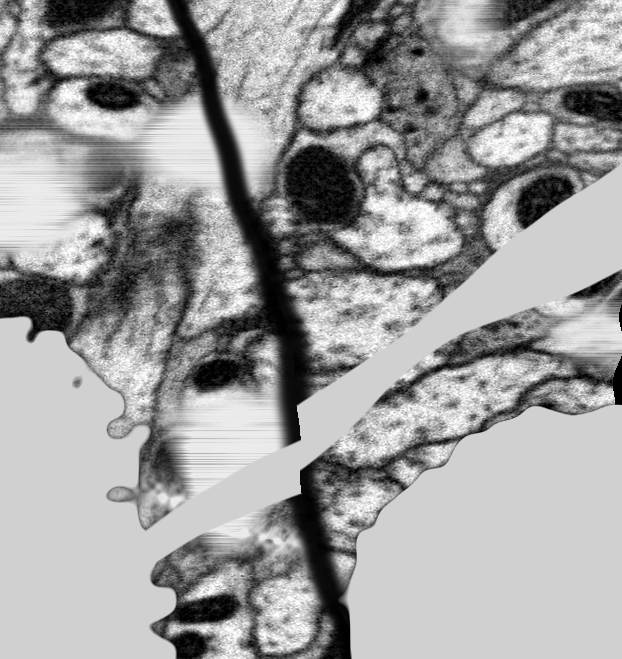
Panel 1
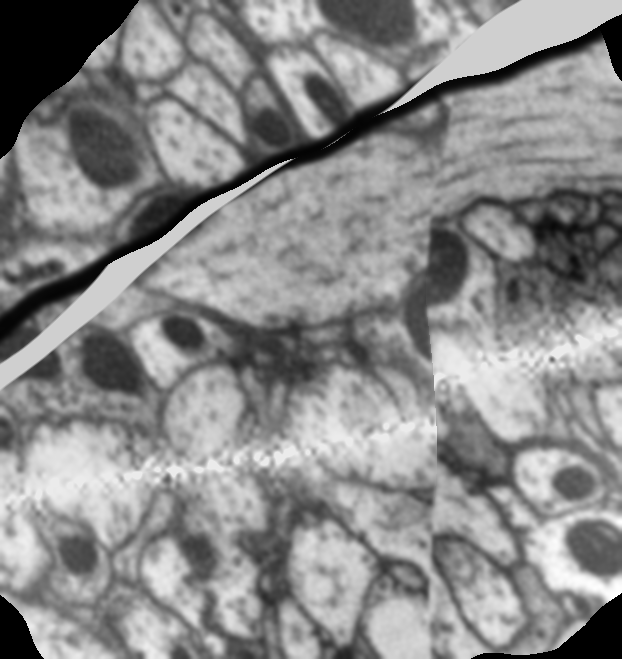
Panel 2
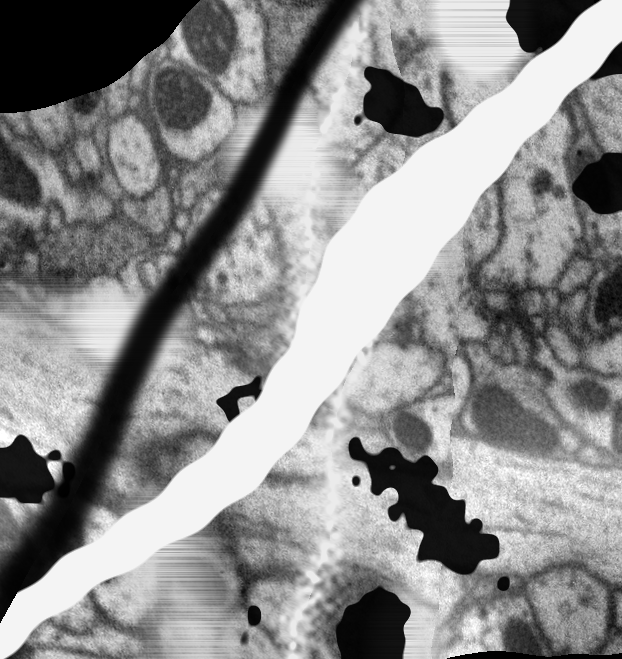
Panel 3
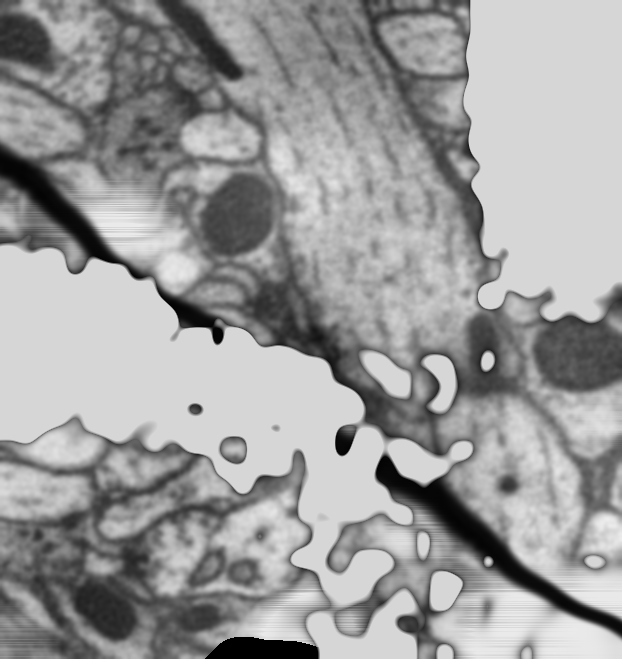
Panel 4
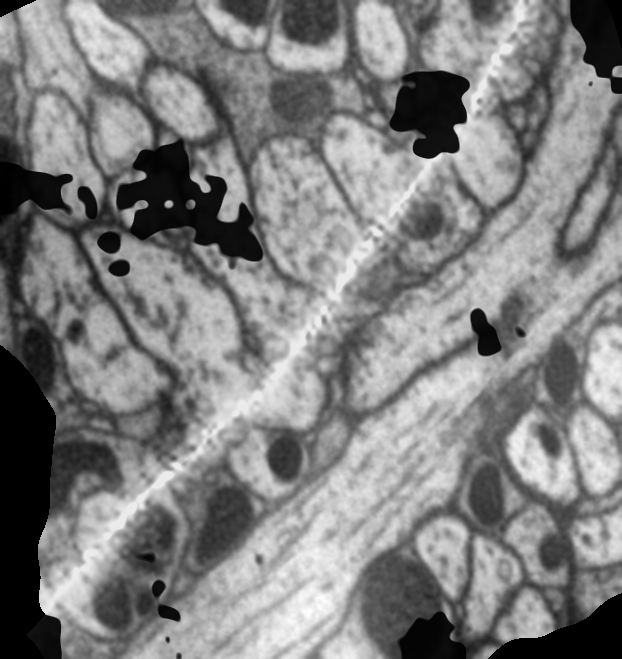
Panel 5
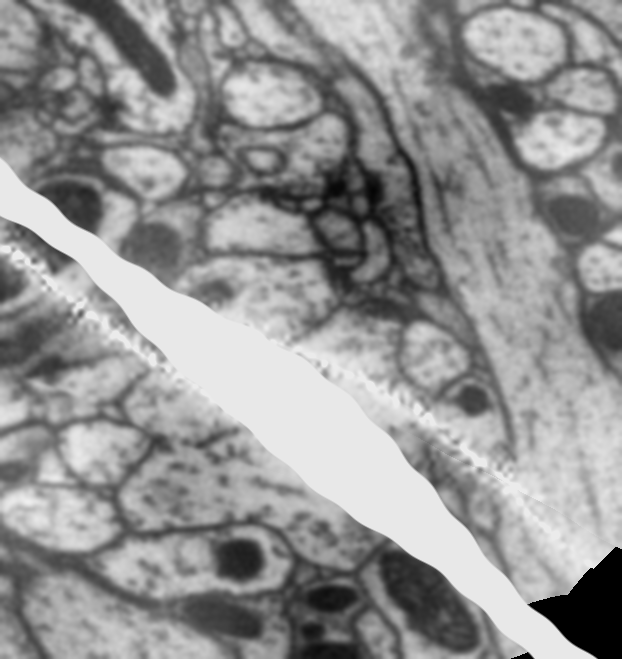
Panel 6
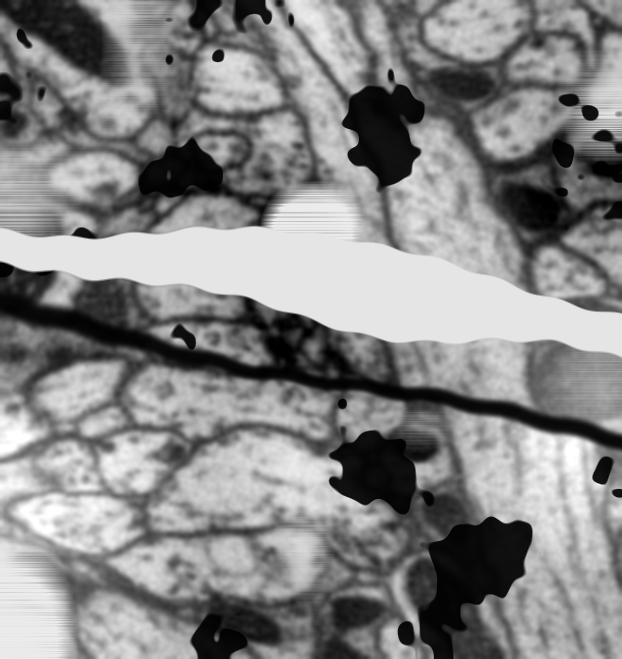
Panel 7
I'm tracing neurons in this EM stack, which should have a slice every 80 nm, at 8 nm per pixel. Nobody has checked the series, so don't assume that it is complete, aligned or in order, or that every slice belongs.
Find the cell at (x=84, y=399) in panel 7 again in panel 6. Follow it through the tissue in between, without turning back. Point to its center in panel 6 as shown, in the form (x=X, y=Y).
(x=104, y=381)

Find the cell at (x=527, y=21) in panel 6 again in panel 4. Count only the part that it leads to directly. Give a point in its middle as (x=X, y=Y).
(x=430, y=44)

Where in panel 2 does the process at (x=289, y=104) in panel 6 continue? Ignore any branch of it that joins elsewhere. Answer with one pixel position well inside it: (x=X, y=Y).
(x=497, y=229)

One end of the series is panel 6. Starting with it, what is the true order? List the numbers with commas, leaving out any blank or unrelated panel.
6, 7, 5, 3, 1, 4, 2

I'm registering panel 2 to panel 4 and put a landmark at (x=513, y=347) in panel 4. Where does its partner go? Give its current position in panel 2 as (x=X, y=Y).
(x=161, y=200)

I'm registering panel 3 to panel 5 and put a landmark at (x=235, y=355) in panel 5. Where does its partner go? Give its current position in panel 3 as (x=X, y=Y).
(x=426, y=334)

